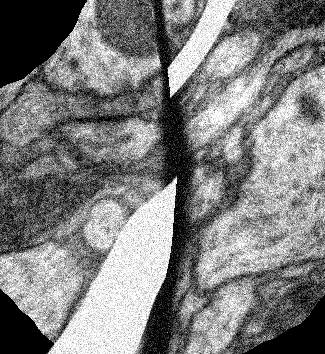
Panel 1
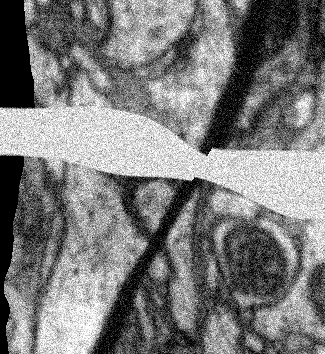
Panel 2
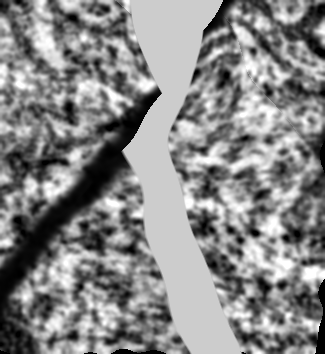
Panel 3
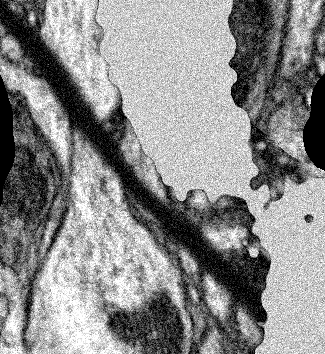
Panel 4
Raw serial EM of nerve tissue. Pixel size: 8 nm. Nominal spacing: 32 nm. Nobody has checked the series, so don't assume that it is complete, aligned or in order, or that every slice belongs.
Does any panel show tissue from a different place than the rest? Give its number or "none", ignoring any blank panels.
3

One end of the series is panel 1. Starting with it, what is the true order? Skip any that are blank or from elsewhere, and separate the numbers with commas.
1, 4, 2

